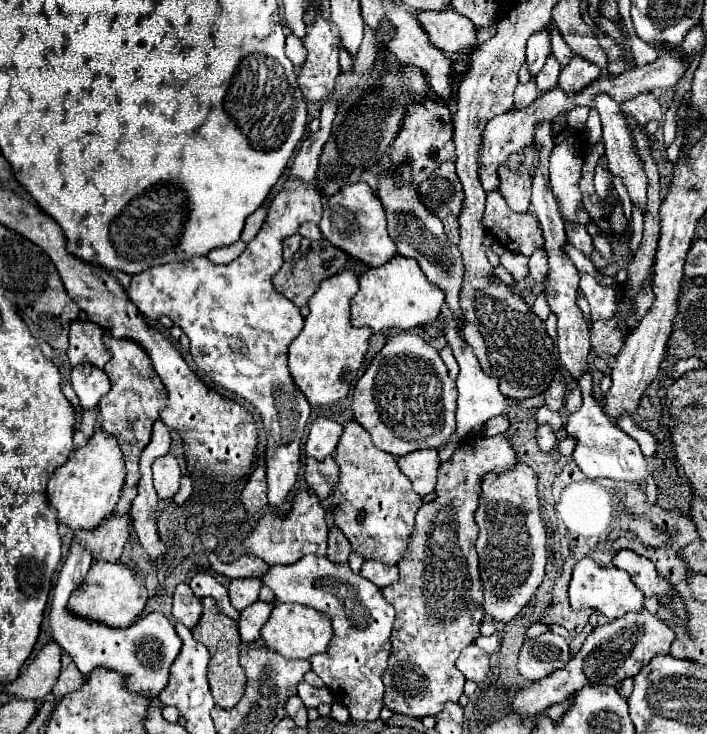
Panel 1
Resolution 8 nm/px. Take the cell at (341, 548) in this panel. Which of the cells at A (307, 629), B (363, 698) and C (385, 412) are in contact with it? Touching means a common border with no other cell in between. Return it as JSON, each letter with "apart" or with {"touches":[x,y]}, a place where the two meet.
{"A":"apart","B":{"touches":[333,561]},"C":"apart"}

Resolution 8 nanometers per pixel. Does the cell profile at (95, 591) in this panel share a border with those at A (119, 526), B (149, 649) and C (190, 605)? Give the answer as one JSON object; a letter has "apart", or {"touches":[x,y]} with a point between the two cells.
{"A":{"touches":[106,561]},"B":{"touches":[89,618]},"C":"apart"}

